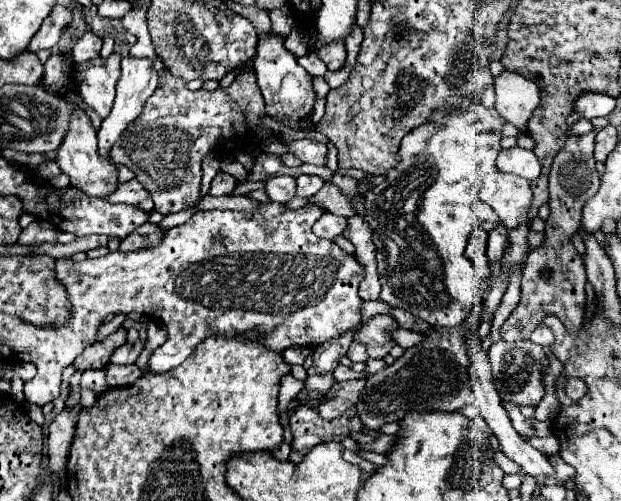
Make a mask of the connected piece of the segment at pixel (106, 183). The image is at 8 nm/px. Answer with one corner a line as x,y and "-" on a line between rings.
77,107
73,113
73,123
69,129
69,135
65,137
63,145
57,149
57,165
61,167
63,173
69,175
71,185
81,189
83,193
91,195
91,197
101,197
105,199
109,193
113,193
119,185
117,181
117,167
99,155
97,151
97,137
95,137
95,129
91,127
87,115

